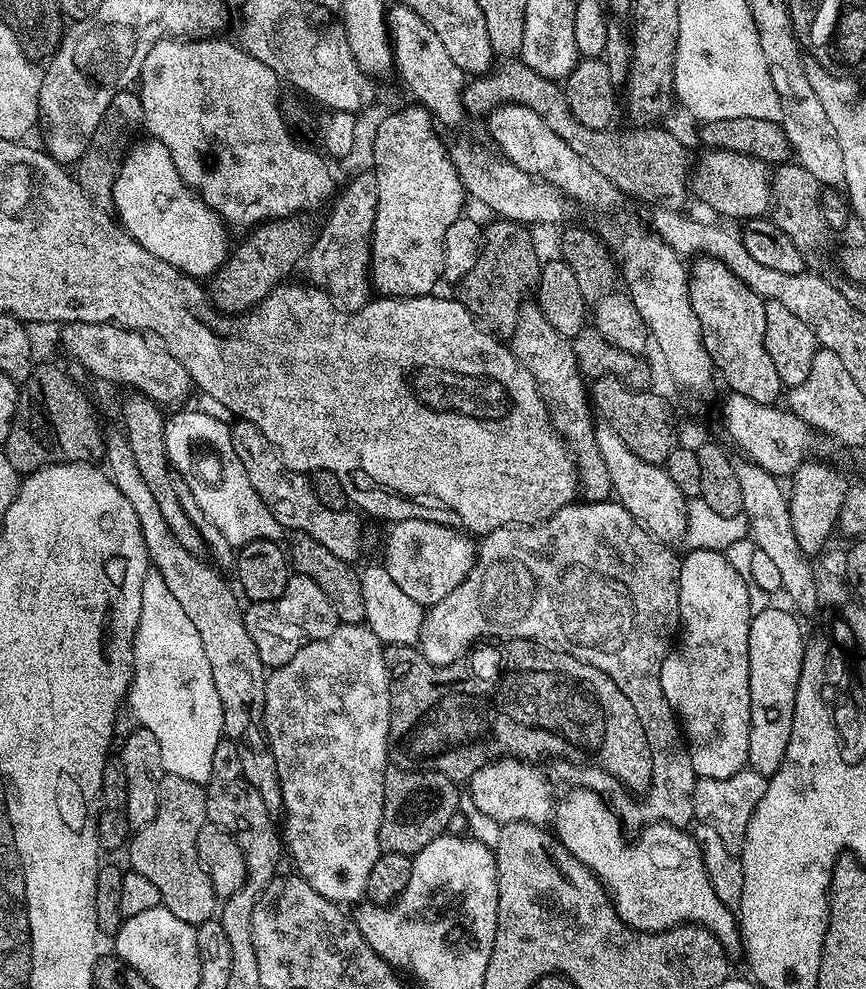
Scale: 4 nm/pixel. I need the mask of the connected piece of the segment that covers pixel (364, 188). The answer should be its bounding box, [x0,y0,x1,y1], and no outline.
[306,171,376,310]

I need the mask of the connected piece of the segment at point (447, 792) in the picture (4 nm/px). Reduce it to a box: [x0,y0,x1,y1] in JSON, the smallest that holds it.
[380,767,460,857]

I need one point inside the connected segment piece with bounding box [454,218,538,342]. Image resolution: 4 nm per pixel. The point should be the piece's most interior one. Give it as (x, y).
(511, 263)

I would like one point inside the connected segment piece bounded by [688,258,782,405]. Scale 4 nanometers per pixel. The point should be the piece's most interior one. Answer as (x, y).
(733, 319)

